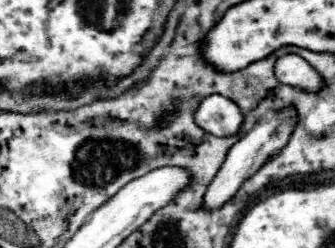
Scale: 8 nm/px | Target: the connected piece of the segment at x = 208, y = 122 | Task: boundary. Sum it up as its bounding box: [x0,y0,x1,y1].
[194,94,244,136]

